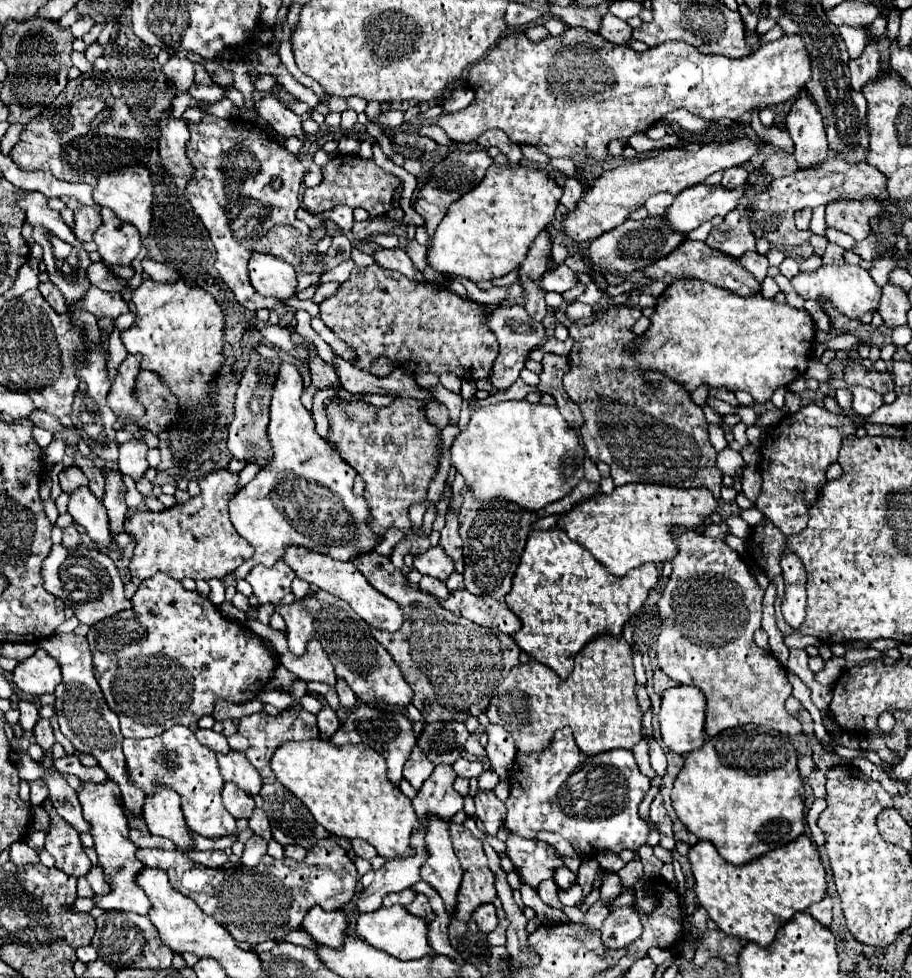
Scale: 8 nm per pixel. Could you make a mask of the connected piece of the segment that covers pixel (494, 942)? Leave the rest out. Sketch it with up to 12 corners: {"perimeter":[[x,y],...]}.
{"perimeter":[[499,920],[487,934],[491,946],[505,946],[505,928],[509,920]]}

